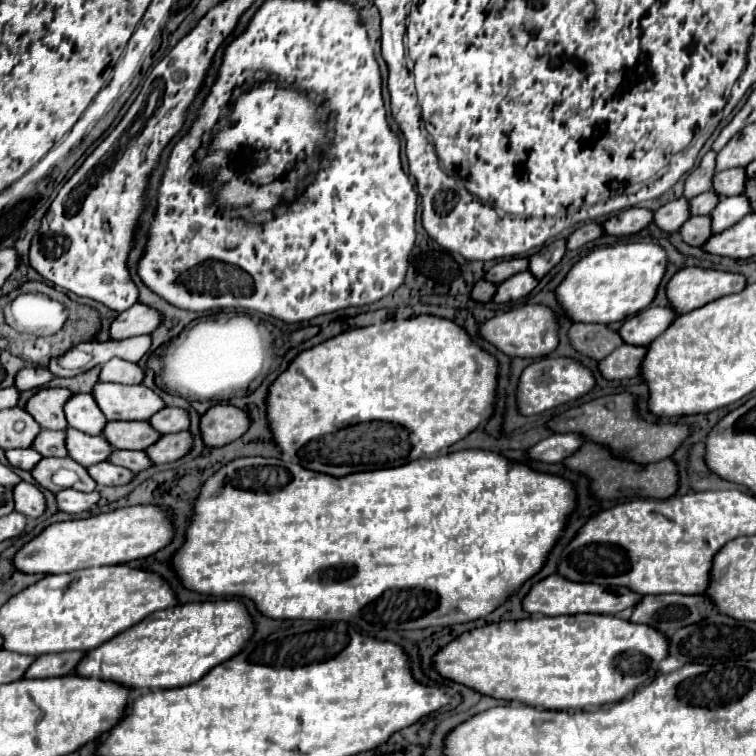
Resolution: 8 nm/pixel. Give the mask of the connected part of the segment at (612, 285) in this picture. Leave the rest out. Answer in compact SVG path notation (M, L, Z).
M630 242L630 244L614 244L606 248L598 248L590 254L586 254L580 262L572 266L564 282L556 288L558 302L566 310L566 314L574 322L598 322L598 324L614 324L622 322L628 316L638 314L640 310L648 308L654 300L658 286L666 274L668 268L668 254L660 244L646 244L646 242Z

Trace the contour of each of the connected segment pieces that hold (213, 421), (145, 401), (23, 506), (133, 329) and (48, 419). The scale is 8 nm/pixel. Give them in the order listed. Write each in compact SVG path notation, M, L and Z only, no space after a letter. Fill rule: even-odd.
M230 404L212 406L200 420L202 440L210 448L226 446L238 438L242 438L250 428L250 416Z
M98 382L92 392L108 420L150 420L166 404L150 388Z
M20 482L14 486L14 502L16 502L16 512L28 516L28 518L38 518L46 512L46 498L44 494L28 482Z
M136 302L132 308L118 314L118 318L110 326L110 334L114 340L124 340L132 336L152 334L160 324L162 314L156 308Z
M44 388L28 400L26 410L38 424L68 424L64 416L64 404L70 398L72 392L66 388Z

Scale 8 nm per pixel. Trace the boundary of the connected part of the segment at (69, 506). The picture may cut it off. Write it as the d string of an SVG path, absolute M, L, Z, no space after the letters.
M66 488L66 490L60 490L56 494L56 500L58 500L58 508L62 512L68 512L68 514L80 514L80 512L86 512L90 508L94 508L100 500L100 490L96 488L94 492L90 494L84 494L84 492L78 492L78 490L72 490L72 488Z

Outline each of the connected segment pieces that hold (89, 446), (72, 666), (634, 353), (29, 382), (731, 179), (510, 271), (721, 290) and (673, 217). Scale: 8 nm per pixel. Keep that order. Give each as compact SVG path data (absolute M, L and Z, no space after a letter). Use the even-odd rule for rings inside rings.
M66 428L66 448L68 456L86 468L106 462L114 452L104 436L86 436L74 428Z
M62 652L62 654L42 654L36 658L32 668L26 672L26 678L50 678L50 676L68 676L74 674L80 660L86 652Z
M622 344L614 354L604 358L598 368L604 378L608 380L624 380L624 378L638 378L642 376L642 362L648 354L646 346L630 346Z
M34 366L34 368L24 368L20 370L20 374L16 376L16 386L18 390L34 390L34 388L42 388L46 386L50 380L54 380L56 376L42 366Z
M730 168L718 172L714 176L714 192L720 196L736 196L744 192L746 184L746 170L744 168Z
M512 258L512 260L502 260L498 264L494 264L488 272L486 272L486 280L494 282L494 284L502 284L504 280L508 280L510 276L528 270L528 258Z
M688 266L674 274L668 282L666 294L672 308L684 314L726 294L736 294L744 290L744 286L746 278L742 274Z
M686 198L672 200L654 212L654 222L664 232L676 232L690 218L690 204Z

